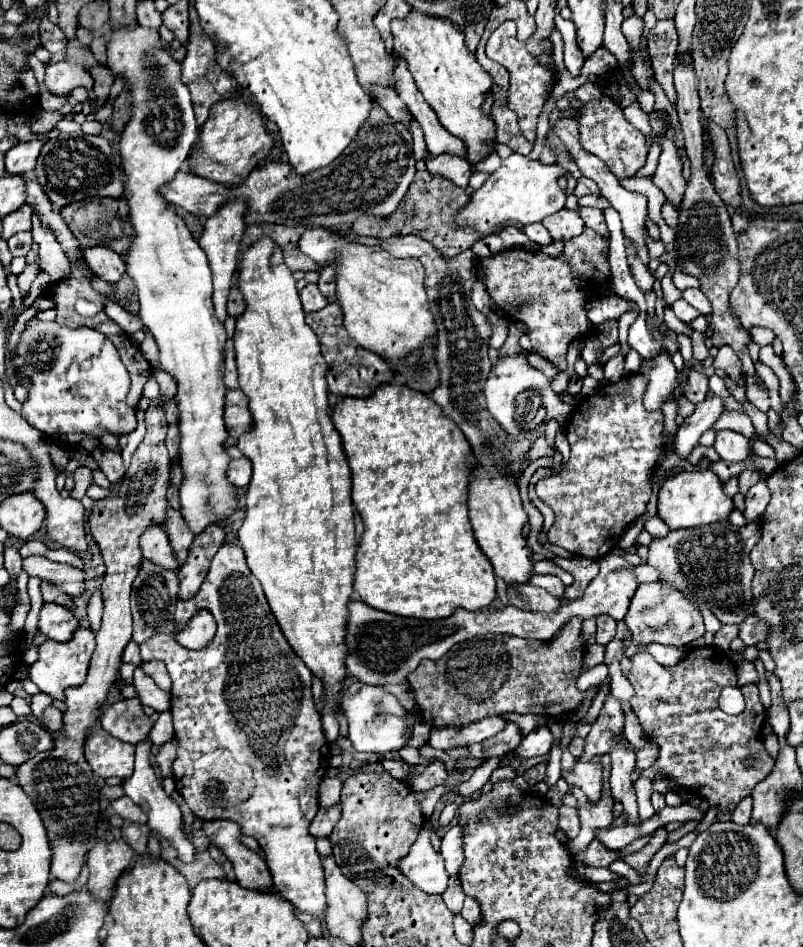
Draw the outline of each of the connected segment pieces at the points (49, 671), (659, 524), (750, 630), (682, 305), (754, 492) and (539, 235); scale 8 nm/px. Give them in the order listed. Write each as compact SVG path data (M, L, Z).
M78 628L74 638L66 644L46 640L40 648L40 658L30 666L30 680L38 686L40 692L50 694L56 700L64 700L64 690L68 686L80 686L86 680L90 656L94 652L94 632L88 628Z
M658 516L648 518L644 522L644 528L652 534L652 538L662 538L662 536L666 536L670 532L670 528L666 528L666 522L662 518L658 518Z
M748 616L740 624L740 640L744 640L746 646L766 642L768 640L768 630L770 630L770 626L766 622L758 620L758 616Z
M676 300L674 304L672 304L672 310L674 310L674 314L678 316L678 320L682 320L682 322L692 322L700 312L696 310L696 308L692 308L686 300Z
M762 478L758 484L750 486L750 490L746 492L746 510L744 510L746 524L760 522L762 512L766 510L768 502L770 502L770 490L766 486L766 480Z
M528 224L528 226L524 226L524 234L526 234L532 242L538 242L540 246L546 246L546 244L552 242L550 234L546 232L546 228L544 228L542 224Z

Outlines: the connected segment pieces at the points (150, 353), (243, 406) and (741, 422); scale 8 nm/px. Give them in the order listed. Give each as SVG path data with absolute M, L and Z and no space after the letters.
M150 332L146 334L144 342L140 344L140 350L144 352L144 356L146 356L146 360L148 360L150 364L156 364L156 360L158 360L158 348L156 348L154 336L150 336Z
M228 390L226 392L226 426L228 426L228 442L226 446L236 446L238 438L252 428L252 416L248 410L248 400L242 390Z
M724 412L712 428L714 428L714 432L732 430L732 432L744 434L746 438L760 438L760 434L754 430L750 418L744 412Z

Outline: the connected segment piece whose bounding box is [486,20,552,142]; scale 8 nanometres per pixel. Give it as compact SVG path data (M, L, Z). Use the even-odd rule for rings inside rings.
M512 20L504 22L490 38L486 44L486 56L490 56L490 60L500 62L504 68L510 70L510 94L508 94L508 106L518 114L518 122L520 122L520 130L522 134L534 142L536 140L536 120L538 114L542 112L542 104L546 102L546 90L550 88L552 82L552 74L550 70L542 68L538 64L538 60L526 50L526 44L516 40L516 24Z

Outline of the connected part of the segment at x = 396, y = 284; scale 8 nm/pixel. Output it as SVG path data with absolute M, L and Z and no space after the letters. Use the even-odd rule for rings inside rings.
M310 228L310 230L306 230L306 232L302 234L302 238L300 238L300 250L302 250L306 256L310 256L312 260L320 262L322 266L334 266L334 268L336 268L336 272L338 272L338 276L336 276L336 296L338 296L338 304L340 304L342 310L344 310L344 326L346 326L348 334L350 334L362 348L366 348L366 350L370 350L370 352L376 352L376 354L382 356L384 360L402 360L402 358L406 358L410 352L422 348L422 344L424 344L428 338L432 338L432 340L436 338L436 332L438 332L438 330L436 330L434 316L432 316L432 312L430 312L430 304L428 304L426 290L424 290L424 268L422 268L422 264L420 264L418 260L414 260L414 258L394 258L394 256L390 256L386 250L382 250L380 246L348 244L342 236L334 234L332 230L326 230L326 228Z

